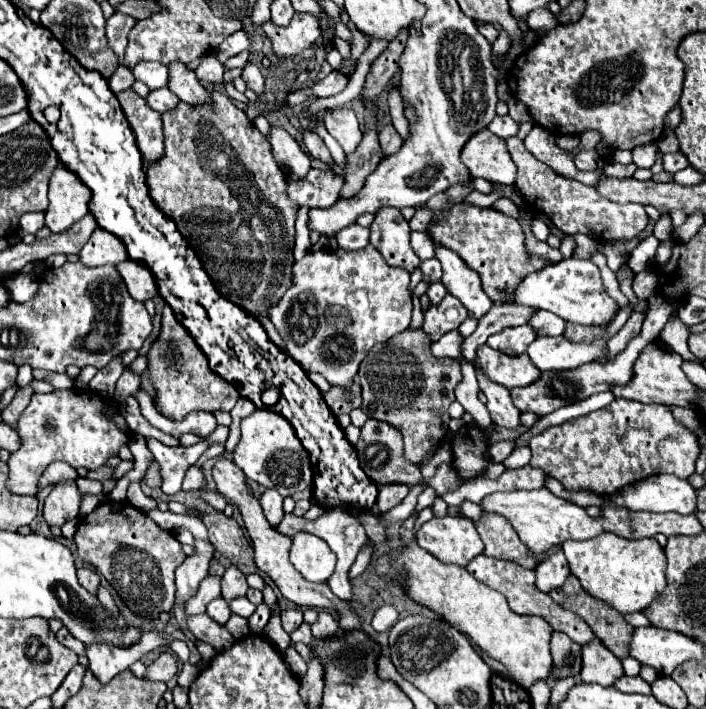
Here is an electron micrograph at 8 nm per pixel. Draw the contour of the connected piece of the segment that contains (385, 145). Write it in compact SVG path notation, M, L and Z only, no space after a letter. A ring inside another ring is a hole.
M392 124L382 126L378 134L380 134L380 146L382 146L382 150L384 150L386 156L390 156L392 152L398 152L398 150L400 150L400 144L402 144L404 140L400 138L400 134L396 132L396 128L394 128Z

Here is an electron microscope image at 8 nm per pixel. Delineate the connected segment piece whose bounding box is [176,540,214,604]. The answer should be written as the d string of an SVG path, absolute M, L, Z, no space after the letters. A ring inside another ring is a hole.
M196 540L194 554L188 556L180 568L176 568L176 598L184 604L188 598L196 594L200 580L208 576L208 566L214 556L214 544Z

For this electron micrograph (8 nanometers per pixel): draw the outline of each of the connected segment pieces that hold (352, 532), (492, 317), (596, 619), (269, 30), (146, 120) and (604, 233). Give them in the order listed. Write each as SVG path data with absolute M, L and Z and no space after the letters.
M332 508L332 510L328 510L326 514L322 514L318 520L306 520L306 518L298 518L298 516L294 516L294 514L286 514L284 516L284 520L280 522L280 528L276 528L278 532L282 532L282 534L288 534L288 536L294 536L294 534L298 534L298 532L312 532L312 534L316 534L318 538L322 538L322 540L326 540L328 544L330 544L330 548L336 552L336 556L338 556L338 564L336 564L336 572L334 572L334 576L328 580L328 586L332 588L332 592L338 596L338 598L344 598L344 600L352 600L352 586L350 586L350 580L348 580L348 570L350 570L350 566L354 564L354 560L356 560L356 556L358 556L358 552L360 552L360 548L366 544L366 540L368 540L368 536L366 536L366 532L364 532L364 528L362 528L362 524L358 522L358 520L352 520L352 516L348 516L346 512L338 512L338 508Z
M494 304L488 312L488 316L484 316L484 320L478 322L476 330L464 338L462 346L460 346L460 356L468 362L472 362L476 358L476 350L478 346L482 346L488 336L504 330L504 328L510 328L510 326L520 326L520 324L526 324L532 314L536 312L536 308L530 308L530 306L520 306L520 304Z
M568 576L560 588L550 592L550 596L562 608L576 612L614 656L620 660L628 656L628 636L632 634L632 626L624 620L624 616L620 616L620 612L612 612L608 604L592 600L574 576Z
M294 14L288 28L272 28L272 22L262 24L264 34L272 40L274 54L280 60L294 58L302 50L310 48L320 40L320 30L316 28L316 20L308 14Z
M124 90L116 94L120 108L136 136L136 144L142 152L144 166L156 164L164 156L164 134L162 134L162 114L152 110L144 98L134 90Z
M512 138L506 140L508 144L508 152L512 156L512 160L518 166L518 178L516 178L516 188L520 188L520 192L526 198L526 204L532 212L544 212L552 218L552 222L556 224L558 230L562 230L564 234L586 234L596 242L612 242L612 240L630 240L634 236L638 236L650 222L644 206L640 204L616 204L610 202L606 198L602 198L598 194L596 188L584 186L578 180L572 178L564 178L560 174L556 174L550 166L546 166L544 162L540 162L536 156L532 156L526 148L524 142L520 138Z

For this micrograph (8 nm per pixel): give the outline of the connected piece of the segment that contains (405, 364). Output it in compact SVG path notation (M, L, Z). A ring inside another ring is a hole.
M404 330L388 344L376 344L360 362L358 380L362 386L362 412L370 418L396 424L404 434L404 456L418 464L432 446L448 434L448 406L454 388L462 380L458 360L436 360L430 356L428 336L422 330Z

